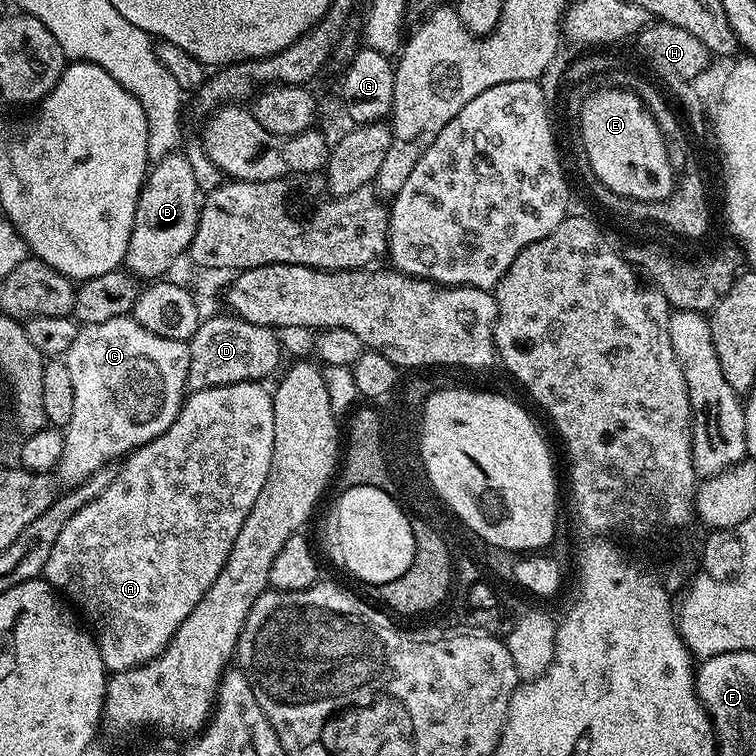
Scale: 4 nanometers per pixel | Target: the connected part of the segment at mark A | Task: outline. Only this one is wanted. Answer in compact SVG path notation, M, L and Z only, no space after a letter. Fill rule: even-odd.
M251 380L230 386L203 388L191 393L180 405L180 413L176 415L171 426L158 438L139 445L121 463L125 464L119 465L114 482L110 482L110 486L106 486L106 490L102 490L102 494L98 494L89 504L82 506L82 510L78 510L78 514L74 514L74 518L70 518L66 526L62 526L62 534L58 534L54 550L50 550L50 558L46 558L42 576L57 593L63 594L69 601L72 599L71 603L79 609L82 616L84 611L83 619L94 633L102 662L109 673L135 668L157 655L168 640L174 638L178 626L186 622L190 610L194 610L194 606L202 602L206 590L210 590L214 578L218 578L218 574L224 569L226 558L234 546L234 538L238 538L238 530L242 530L242 522L246 522L246 514L250 514L250 506L254 506L258 494L262 494L262 486L266 486L266 474L270 474L270 458L274 454L274 406L272 392L264 387L263 383Z

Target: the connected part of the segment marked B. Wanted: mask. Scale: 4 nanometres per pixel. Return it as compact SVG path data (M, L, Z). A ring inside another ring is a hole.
M174 151L155 161L154 167L144 178L144 188L140 191L138 206L134 210L134 226L130 234L130 246L124 255L123 267L141 282L155 282L167 277L172 271L174 258L185 255L192 244L200 221L201 203L190 162L184 157L183 151Z

